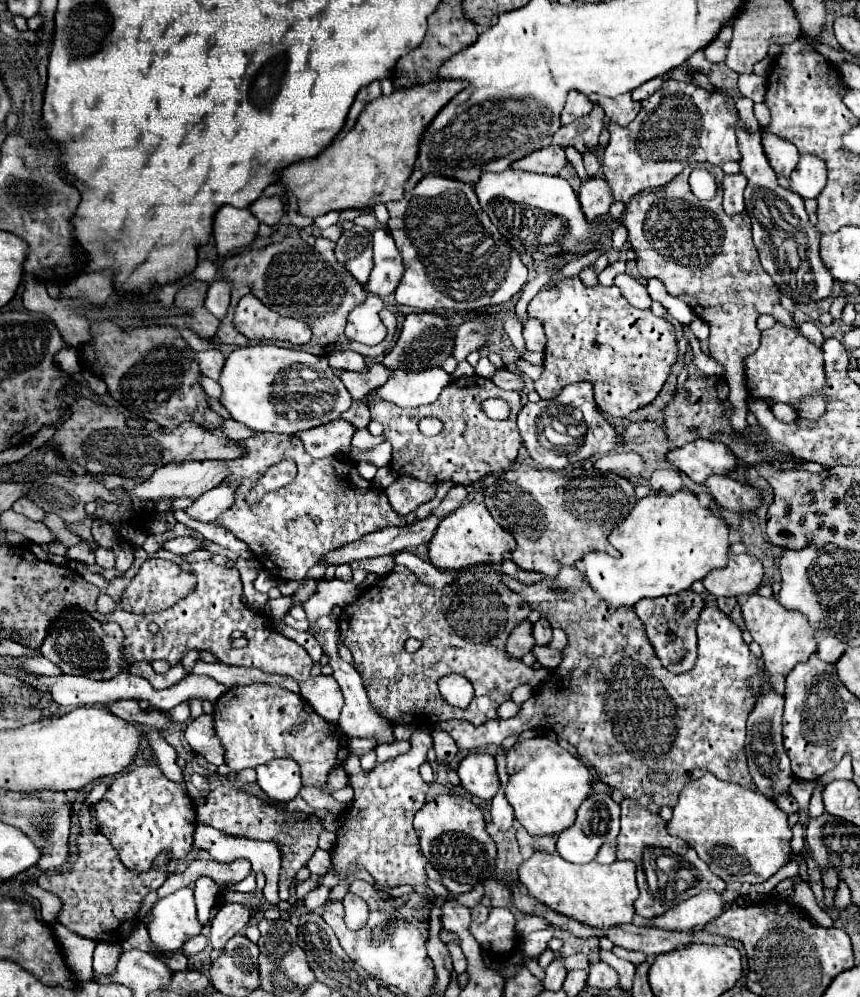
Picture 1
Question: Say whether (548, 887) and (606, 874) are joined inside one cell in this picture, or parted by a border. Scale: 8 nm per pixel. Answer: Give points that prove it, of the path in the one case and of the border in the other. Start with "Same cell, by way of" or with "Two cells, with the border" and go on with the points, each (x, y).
Same cell, by way of (574, 878)

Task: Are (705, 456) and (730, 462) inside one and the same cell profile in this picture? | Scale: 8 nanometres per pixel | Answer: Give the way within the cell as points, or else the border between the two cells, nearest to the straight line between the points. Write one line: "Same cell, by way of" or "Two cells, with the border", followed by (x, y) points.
Same cell, by way of (717, 462)

